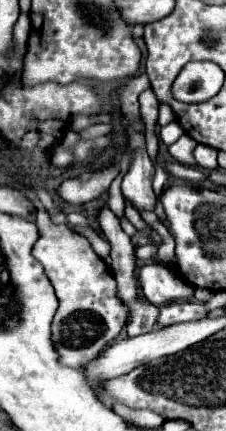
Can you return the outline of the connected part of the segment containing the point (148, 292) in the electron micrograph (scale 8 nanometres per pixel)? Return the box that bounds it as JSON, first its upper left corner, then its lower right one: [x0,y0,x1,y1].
[136,264,194,306]

